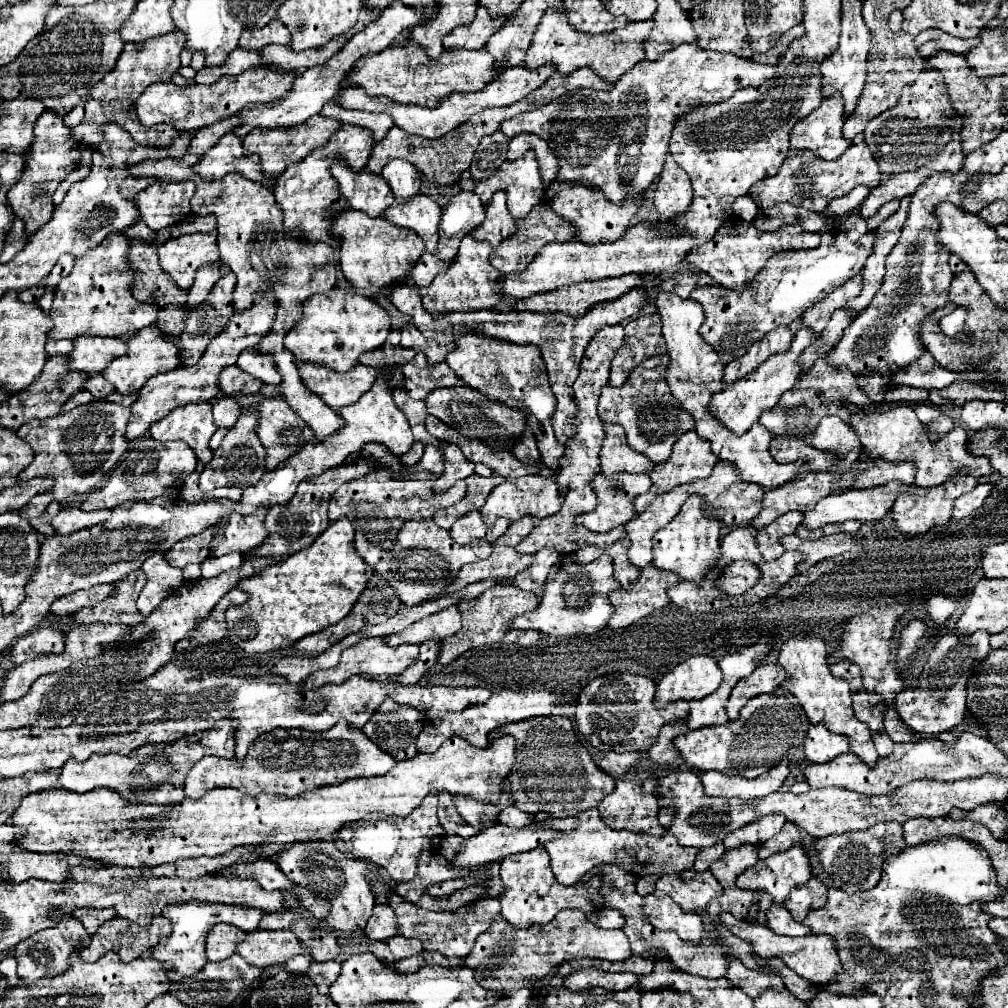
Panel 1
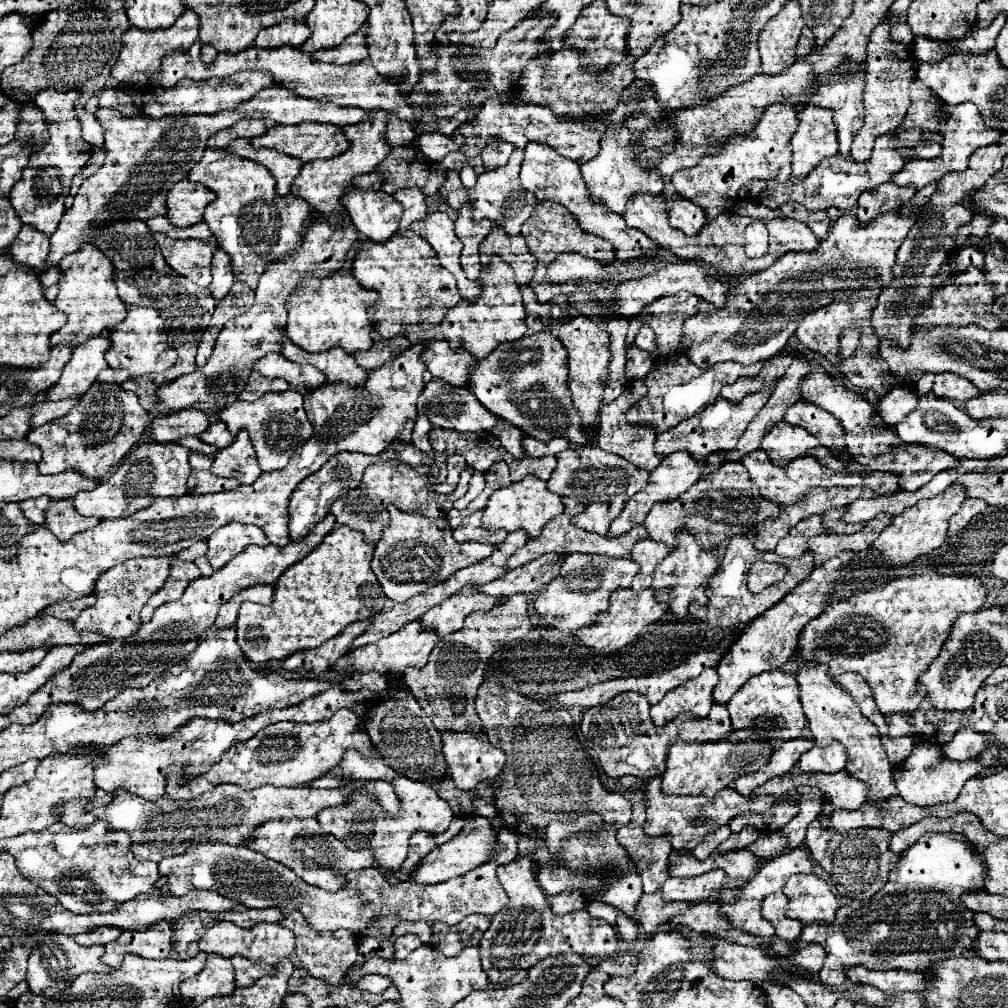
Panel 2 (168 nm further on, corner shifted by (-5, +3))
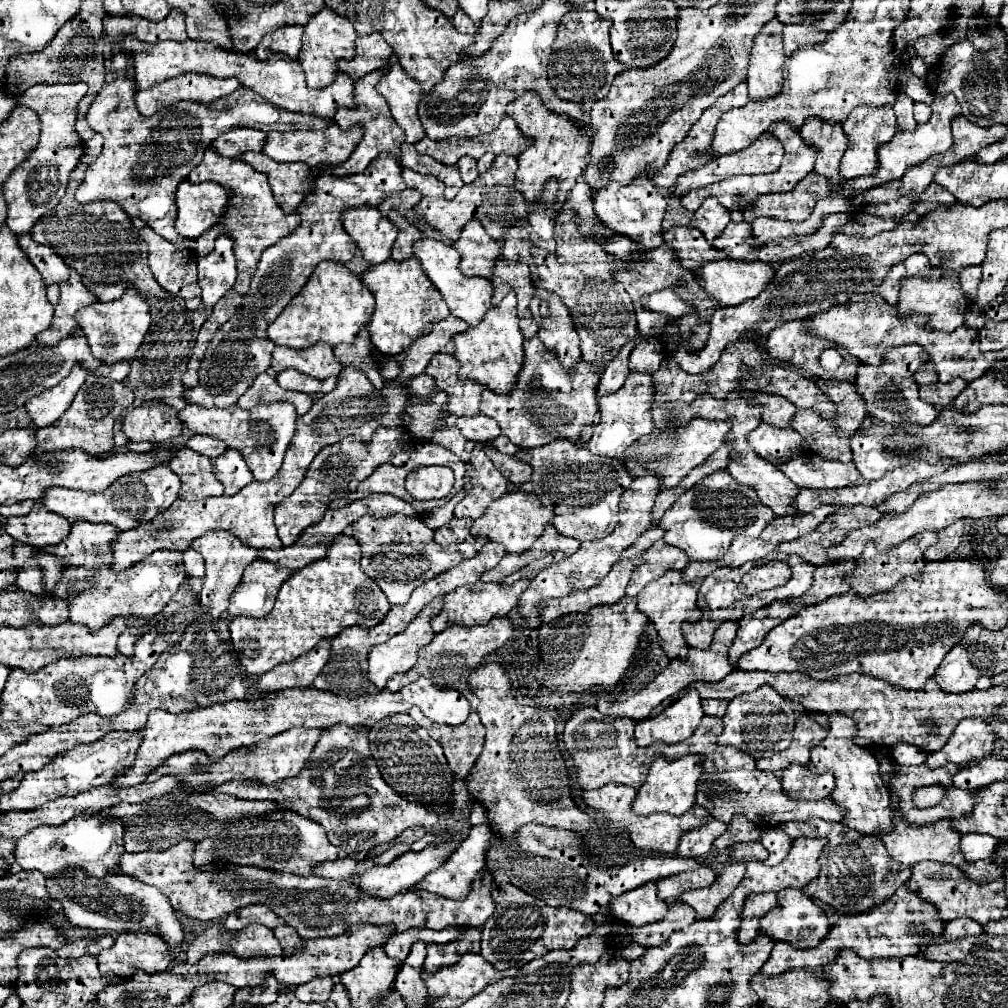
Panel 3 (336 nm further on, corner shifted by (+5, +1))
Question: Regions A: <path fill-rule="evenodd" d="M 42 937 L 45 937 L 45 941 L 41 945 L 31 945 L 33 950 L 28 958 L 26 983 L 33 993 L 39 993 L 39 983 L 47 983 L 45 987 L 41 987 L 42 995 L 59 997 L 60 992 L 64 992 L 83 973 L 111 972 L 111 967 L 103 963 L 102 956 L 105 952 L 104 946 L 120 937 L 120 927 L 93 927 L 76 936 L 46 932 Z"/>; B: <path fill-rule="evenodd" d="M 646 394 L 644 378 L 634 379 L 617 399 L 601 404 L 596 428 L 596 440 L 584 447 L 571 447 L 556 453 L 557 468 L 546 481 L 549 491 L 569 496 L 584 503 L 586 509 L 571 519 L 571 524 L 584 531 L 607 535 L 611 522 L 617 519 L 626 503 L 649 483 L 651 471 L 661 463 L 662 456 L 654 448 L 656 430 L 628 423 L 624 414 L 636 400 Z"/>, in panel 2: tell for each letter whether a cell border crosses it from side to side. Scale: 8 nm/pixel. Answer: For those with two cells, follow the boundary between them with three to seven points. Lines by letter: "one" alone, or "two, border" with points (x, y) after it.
A: two, border (74, 936), (77, 942), (84, 945), (97, 943), (104, 945)
B: two, border (595, 441), (604, 451), (623, 456), (649, 474)

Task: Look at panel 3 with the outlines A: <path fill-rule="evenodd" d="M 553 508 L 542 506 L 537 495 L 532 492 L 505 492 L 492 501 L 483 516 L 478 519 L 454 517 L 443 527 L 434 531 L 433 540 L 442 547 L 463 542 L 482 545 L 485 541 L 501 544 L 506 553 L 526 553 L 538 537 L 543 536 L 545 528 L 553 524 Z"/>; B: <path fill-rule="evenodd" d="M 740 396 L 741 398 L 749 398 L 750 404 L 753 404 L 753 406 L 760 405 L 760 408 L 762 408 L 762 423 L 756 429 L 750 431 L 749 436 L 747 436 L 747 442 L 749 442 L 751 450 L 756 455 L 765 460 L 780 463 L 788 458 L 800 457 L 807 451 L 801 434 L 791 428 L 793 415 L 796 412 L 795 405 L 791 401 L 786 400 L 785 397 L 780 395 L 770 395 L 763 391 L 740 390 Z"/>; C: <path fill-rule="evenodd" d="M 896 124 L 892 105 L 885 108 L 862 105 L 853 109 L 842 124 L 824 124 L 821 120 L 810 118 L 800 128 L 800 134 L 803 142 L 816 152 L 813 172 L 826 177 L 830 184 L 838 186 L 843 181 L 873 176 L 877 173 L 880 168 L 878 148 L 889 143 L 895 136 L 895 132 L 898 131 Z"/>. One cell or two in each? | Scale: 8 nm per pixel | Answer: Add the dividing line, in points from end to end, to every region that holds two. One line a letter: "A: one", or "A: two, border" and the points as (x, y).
A: two, border (473, 520), (468, 530), (475, 536), (485, 540)
B: two, border (762, 422), (764, 421), (779, 427), (788, 426), (790, 428)
C: two, border (842, 124), (841, 131), (845, 135), (847, 144), (838, 165), (838, 173), (843, 180)

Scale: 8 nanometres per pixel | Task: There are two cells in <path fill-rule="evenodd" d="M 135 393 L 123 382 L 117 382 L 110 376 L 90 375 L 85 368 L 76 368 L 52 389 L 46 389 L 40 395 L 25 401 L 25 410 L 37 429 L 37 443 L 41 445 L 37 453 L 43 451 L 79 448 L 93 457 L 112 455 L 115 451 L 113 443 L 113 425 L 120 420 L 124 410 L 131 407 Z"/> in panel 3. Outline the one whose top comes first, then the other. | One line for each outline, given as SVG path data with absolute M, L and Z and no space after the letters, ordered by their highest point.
M76 365L69 376L65 380L61 380L58 385L25 401L24 407L34 428L48 427L48 425L56 423L73 403L74 397L83 386L86 377L85 368Z
M88 374L83 386L78 390L73 403L53 425L45 429L37 429L37 443L41 445L37 453L43 451L79 448L93 457L112 455L115 451L113 443L113 425L120 420L124 410L131 407L135 393L123 382L117 382L110 376Z

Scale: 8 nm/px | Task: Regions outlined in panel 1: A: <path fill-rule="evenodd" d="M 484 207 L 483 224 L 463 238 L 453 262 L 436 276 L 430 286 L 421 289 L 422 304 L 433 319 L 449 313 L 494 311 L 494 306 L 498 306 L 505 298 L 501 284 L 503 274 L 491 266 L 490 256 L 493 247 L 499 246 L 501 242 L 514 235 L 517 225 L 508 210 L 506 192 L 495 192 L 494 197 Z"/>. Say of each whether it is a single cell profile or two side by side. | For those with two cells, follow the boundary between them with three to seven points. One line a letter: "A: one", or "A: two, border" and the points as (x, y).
A: two, border (468, 235), (471, 235), (477, 241), (485, 240), (493, 246)

